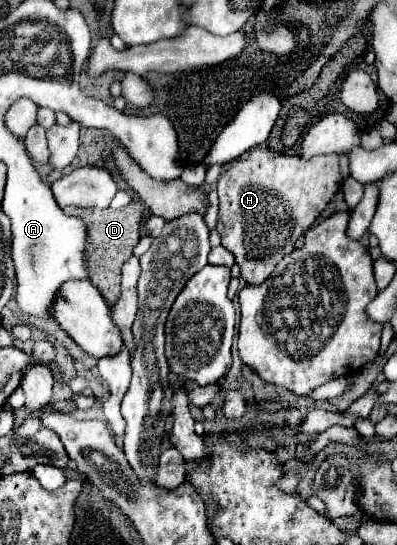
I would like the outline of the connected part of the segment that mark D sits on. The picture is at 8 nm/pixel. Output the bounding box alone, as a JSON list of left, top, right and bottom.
[63,198,143,304]

